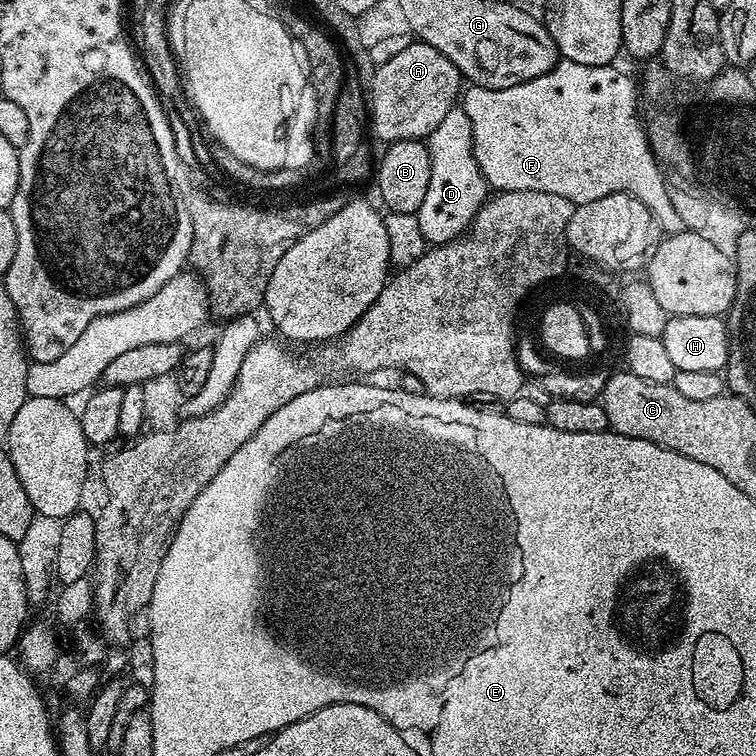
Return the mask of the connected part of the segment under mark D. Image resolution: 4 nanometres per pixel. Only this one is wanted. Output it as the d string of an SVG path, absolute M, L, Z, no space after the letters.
M463 107L452 108L426 143L430 154L430 183L415 215L427 243L439 246L459 239L468 230L490 189L473 154L473 126Z

